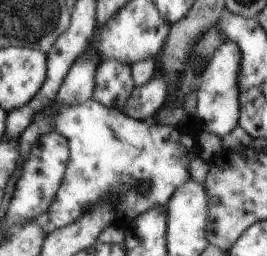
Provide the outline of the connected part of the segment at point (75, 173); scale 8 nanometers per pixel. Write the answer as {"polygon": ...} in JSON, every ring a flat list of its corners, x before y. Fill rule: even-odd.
{"polygon":[[53,99,34,120,38,118,51,121,53,130,67,139,69,149,69,162,63,182,47,213,54,229,75,222,103,197,114,197,114,206,119,211,117,217,126,217,130,222,154,206,166,206,175,191,190,179,188,171,190,161,200,154,197,140,183,133,180,127,156,125,152,120,132,119,122,111,108,109,93,99,80,103,64,103],[141,185,145,185,147,189,139,191]]}

